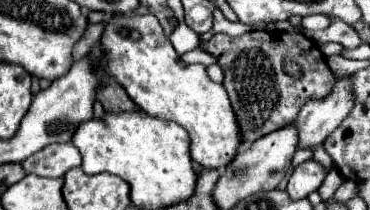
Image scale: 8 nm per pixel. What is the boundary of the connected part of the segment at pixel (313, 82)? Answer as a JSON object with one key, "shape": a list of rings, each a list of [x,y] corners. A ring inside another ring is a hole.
{"shape":[[[274,30],[274,32],[248,32],[244,36],[228,36],[228,34],[214,34],[210,38],[210,42],[204,44],[204,48],[214,54],[218,58],[218,64],[220,68],[224,70],[224,88],[230,96],[230,102],[232,102],[232,108],[234,108],[234,114],[236,114],[236,122],[240,126],[240,138],[242,138],[242,144],[252,144],[256,142],[258,138],[264,136],[264,132],[274,132],[274,130],[280,130],[288,124],[292,124],[300,112],[300,108],[308,102],[308,100],[322,100],[326,98],[330,92],[332,92],[332,86],[334,86],[334,74],[330,72],[328,64],[324,62],[324,54],[320,52],[320,46],[316,42],[312,42],[310,38],[306,38],[304,34],[294,34],[294,32],[280,32],[280,30]],[[284,58],[292,58],[294,62],[298,62],[302,66],[302,78],[294,80],[290,76],[286,76],[282,72],[282,60]]]}

